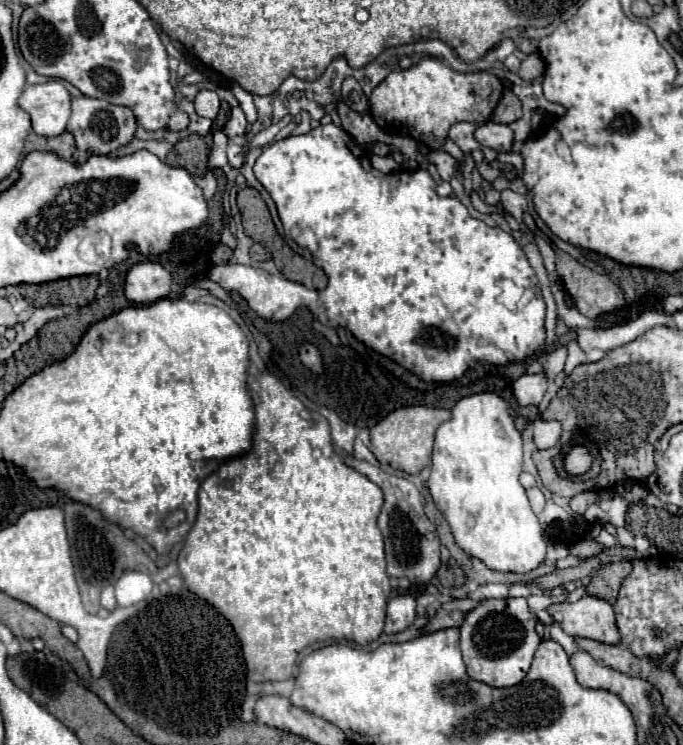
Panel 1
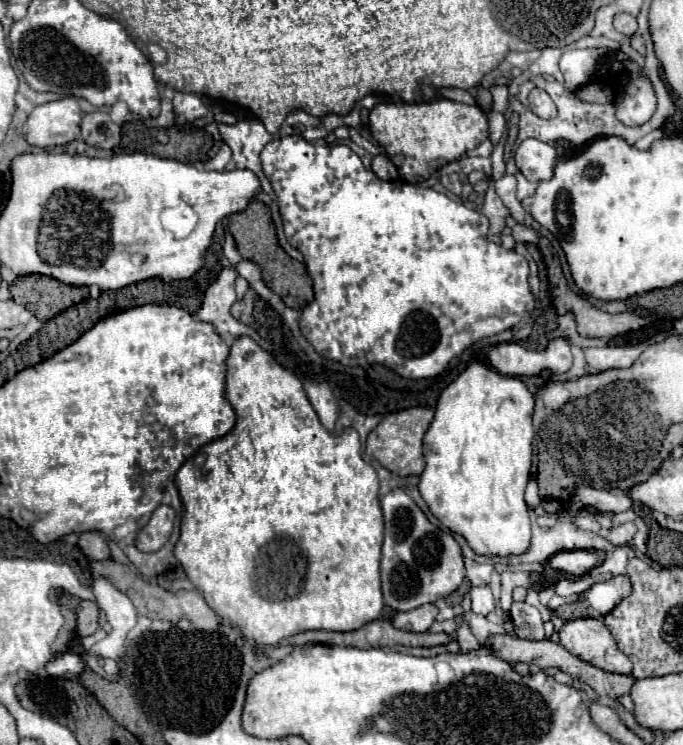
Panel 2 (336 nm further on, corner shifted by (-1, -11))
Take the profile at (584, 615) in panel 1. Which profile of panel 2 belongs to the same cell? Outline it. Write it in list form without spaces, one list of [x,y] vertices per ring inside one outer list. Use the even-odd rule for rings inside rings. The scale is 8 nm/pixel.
[[[601,618],[567,620],[559,630],[559,638],[577,658],[607,672],[631,674],[631,660],[617,648]]]

